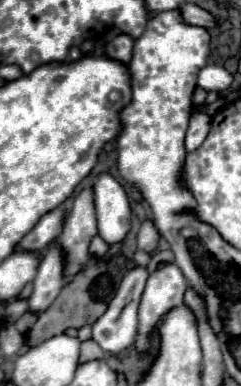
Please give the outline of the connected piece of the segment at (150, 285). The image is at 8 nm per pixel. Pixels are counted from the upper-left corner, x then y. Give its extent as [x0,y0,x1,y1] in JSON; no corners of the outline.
[133,264,187,354]

